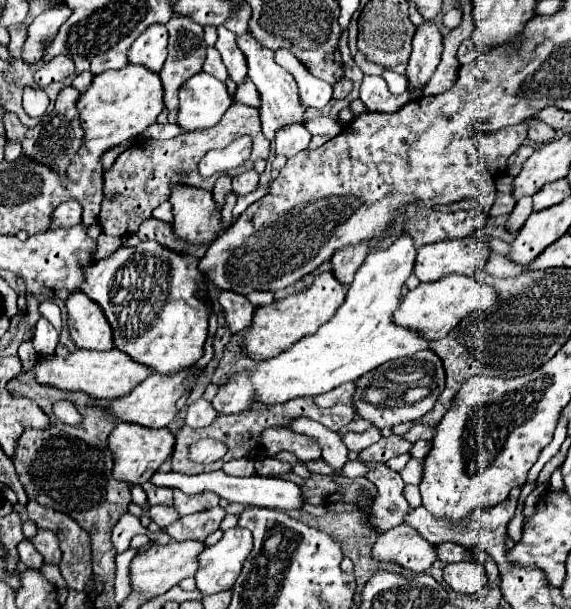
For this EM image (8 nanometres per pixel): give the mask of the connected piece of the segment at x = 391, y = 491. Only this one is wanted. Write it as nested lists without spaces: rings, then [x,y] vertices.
[[[372,463],[372,469],[366,477],[376,485],[378,493],[372,505],[364,509],[364,517],[360,523],[378,533],[386,533],[388,529],[398,527],[410,511],[410,505],[402,495],[404,481],[384,463]]]

